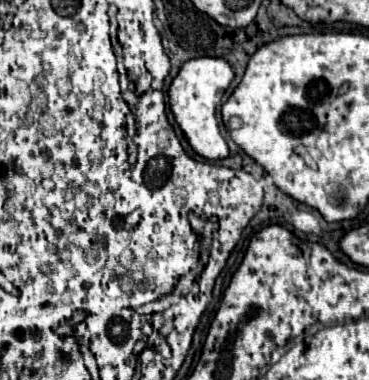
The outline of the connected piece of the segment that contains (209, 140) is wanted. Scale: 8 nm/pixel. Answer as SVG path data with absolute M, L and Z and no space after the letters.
M204 56L204 58L188 60L180 68L178 76L174 78L174 82L168 90L170 108L172 108L172 114L178 122L178 126L182 128L190 146L206 160L218 160L218 158L222 160L230 154L228 142L220 134L220 126L216 120L216 106L220 104L220 100L232 80L234 80L234 70L224 58Z

